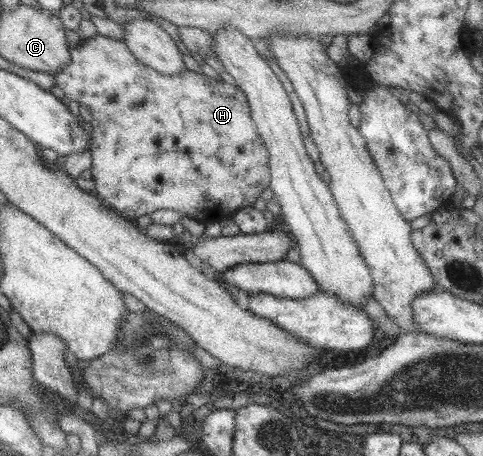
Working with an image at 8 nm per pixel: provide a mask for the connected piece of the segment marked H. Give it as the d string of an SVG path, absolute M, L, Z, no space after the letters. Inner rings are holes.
M97 34L89 39L82 40L78 47L70 48L71 61L61 72L53 74L55 85L64 91L65 96L79 102L79 106L87 106L93 116L92 132L90 135L89 150L92 152L92 178L95 181L96 194L100 201L114 208L119 214L135 220L144 214L161 209L179 211L181 216L189 216L204 224L214 223L234 216L245 206L253 205L265 188L270 187L271 170L268 164L268 150L261 136L256 132L256 126L250 114L250 104L243 91L226 81L219 81L204 73L185 70L173 76L164 75L157 70L141 63L123 40L109 38Z

